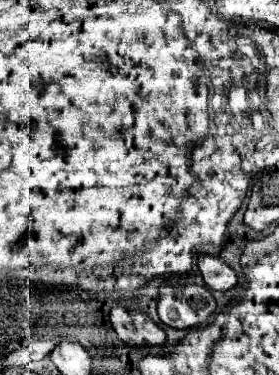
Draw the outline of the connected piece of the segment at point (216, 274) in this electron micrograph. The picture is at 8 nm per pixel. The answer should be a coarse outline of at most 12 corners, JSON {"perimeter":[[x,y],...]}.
{"perimeter":[[200,256],[198,268],[206,286],[228,292],[236,272],[220,258]]}

